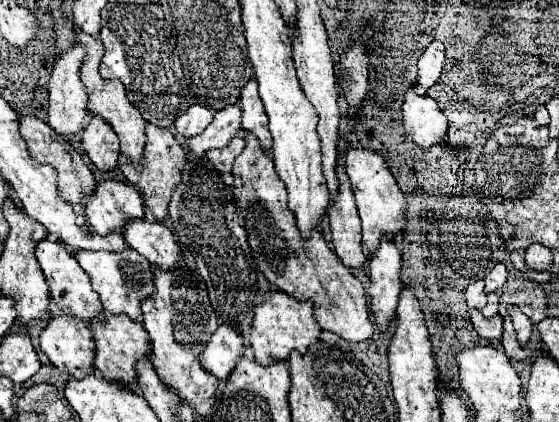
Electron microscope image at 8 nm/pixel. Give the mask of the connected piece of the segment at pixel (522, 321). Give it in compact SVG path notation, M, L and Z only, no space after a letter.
M508 306L508 312L510 312L510 316L512 316L518 342L526 344L528 338L530 338L530 334L532 334L532 322L530 322L530 318L528 318L526 314L522 314L520 308L516 308L516 306Z

